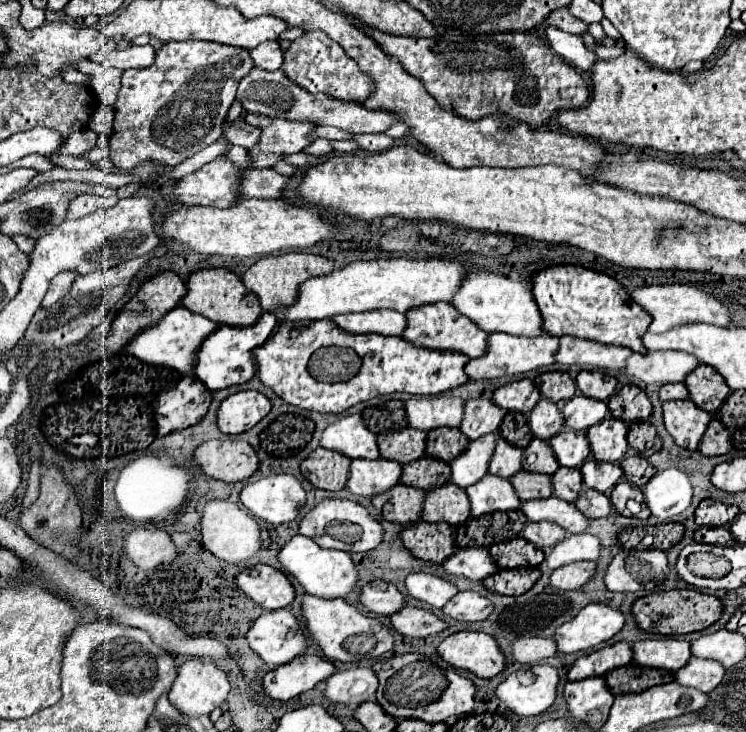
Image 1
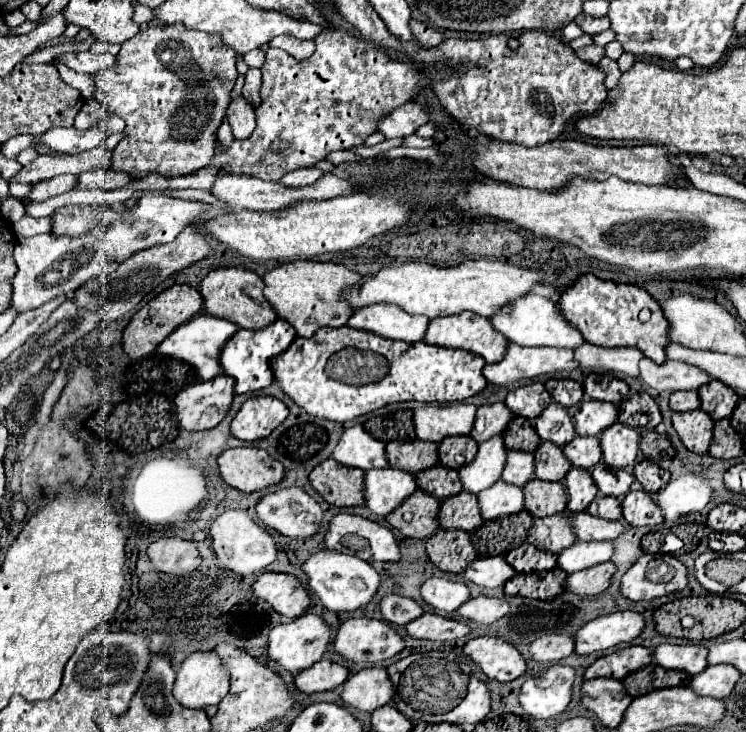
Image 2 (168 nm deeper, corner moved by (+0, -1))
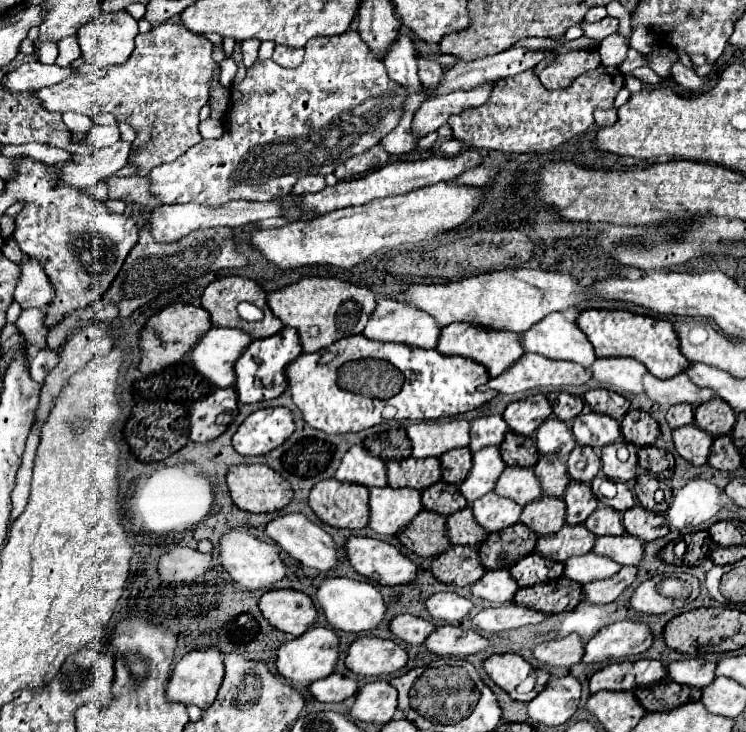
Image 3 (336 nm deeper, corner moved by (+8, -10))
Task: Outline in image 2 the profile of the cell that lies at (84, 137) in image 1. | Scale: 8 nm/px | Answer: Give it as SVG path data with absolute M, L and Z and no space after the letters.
M90 98L90 100L82 106L82 110L80 110L74 126L76 126L78 130L86 130L86 128L90 128L90 126L96 124L96 118L104 118L104 116L108 116L108 110L106 110L96 98Z

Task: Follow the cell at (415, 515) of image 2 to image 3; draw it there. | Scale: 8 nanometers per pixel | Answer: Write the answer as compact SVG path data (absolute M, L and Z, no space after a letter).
M426 509L398 535L398 539L420 557L438 557L452 545L446 537L446 517Z

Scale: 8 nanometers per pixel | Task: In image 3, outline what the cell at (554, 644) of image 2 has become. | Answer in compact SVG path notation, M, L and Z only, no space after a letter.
M568 635L564 639L554 639L548 643L542 643L534 649L534 657L548 665L574 665L582 661L584 643L578 639L578 635Z

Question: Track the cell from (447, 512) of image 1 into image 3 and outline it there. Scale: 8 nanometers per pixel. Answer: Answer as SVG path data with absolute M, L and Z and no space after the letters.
M466 507L464 511L458 511L448 517L448 537L452 545L480 545L486 537L486 531L482 525L478 525L478 537L476 537L476 519L472 515L472 509Z

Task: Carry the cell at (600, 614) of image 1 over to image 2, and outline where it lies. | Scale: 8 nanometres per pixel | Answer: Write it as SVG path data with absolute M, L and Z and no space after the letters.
M612 612L590 620L582 626L574 640L576 654L592 654L598 650L612 648L620 642L634 640L644 628L644 618L638 612Z

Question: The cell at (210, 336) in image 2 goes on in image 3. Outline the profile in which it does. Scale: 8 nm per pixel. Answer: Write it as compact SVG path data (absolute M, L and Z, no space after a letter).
M212 327L192 349L192 365L216 387L232 387L234 363L254 341L242 329Z

